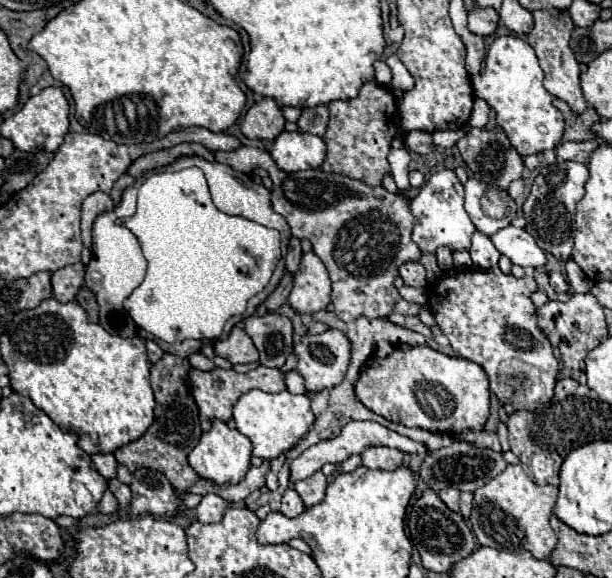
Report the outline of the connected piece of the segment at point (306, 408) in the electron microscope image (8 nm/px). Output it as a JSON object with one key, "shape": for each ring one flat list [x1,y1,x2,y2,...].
{"shape":[[263,390,243,394,233,408,233,418,237,422,237,430,253,442,253,454,263,460,273,460,291,450,315,424,311,398,307,394,291,394,287,390,279,394]]}

